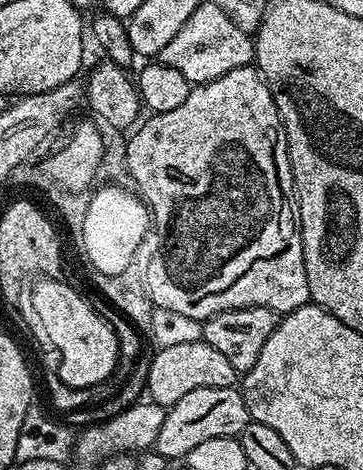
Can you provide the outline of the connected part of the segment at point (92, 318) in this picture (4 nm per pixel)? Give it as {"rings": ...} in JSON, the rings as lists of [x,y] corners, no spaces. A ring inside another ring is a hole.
{"rings":[[[57,278],[53,283],[43,283],[36,288],[35,302],[37,314],[51,333],[55,355],[60,356],[58,375],[66,386],[94,386],[115,370],[120,358],[120,341],[98,308],[96,312],[95,306],[78,289],[71,288],[63,278]]]}

